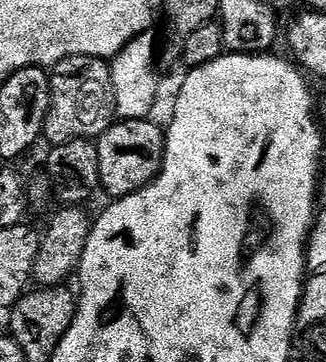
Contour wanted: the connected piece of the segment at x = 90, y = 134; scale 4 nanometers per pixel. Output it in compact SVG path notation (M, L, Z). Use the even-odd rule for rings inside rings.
M68 57L49 73L51 103L45 120L44 140L50 146L71 143L72 140L96 139L115 123L117 104L115 87L111 83L111 65L99 57Z

